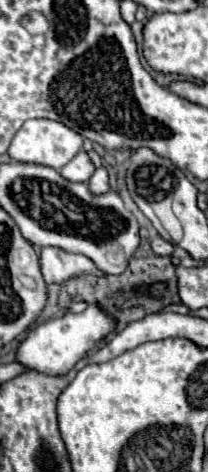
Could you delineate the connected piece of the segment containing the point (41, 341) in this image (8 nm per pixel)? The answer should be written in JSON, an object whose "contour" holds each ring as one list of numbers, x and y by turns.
{"contour":[[90,304,80,314,66,312,32,330,28,338,20,344,16,352,16,362,28,366,30,370,38,370,42,374,52,374,52,376,66,374,86,352,90,352,114,328,116,328,116,320,100,304]]}

